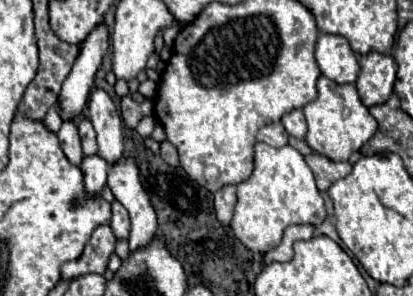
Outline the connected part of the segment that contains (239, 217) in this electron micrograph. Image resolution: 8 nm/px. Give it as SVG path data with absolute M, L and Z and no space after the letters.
M258 142L254 156L254 172L246 182L238 184L238 202L230 224L236 238L248 250L266 254L268 250L280 244L286 226L290 224L320 226L324 218L326 218L324 200L316 188L312 170L304 162L304 156L292 146L272 148L264 142Z

